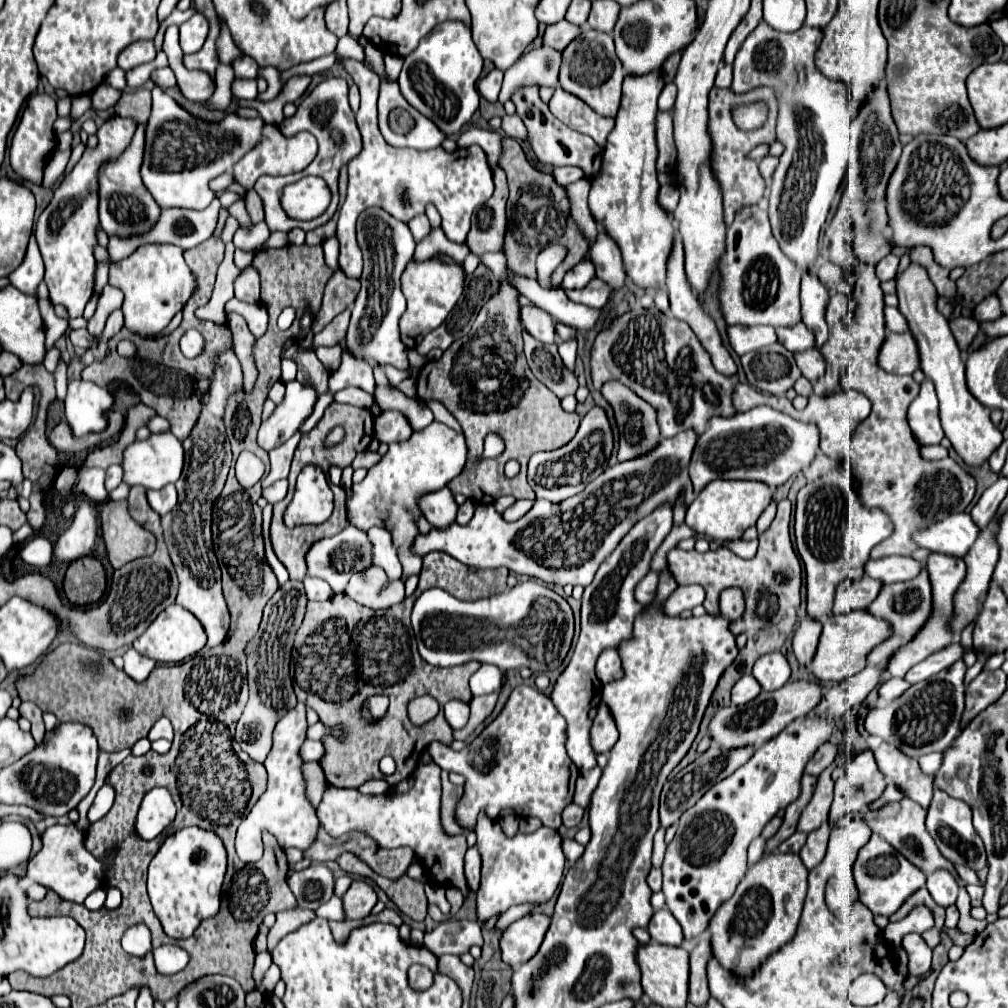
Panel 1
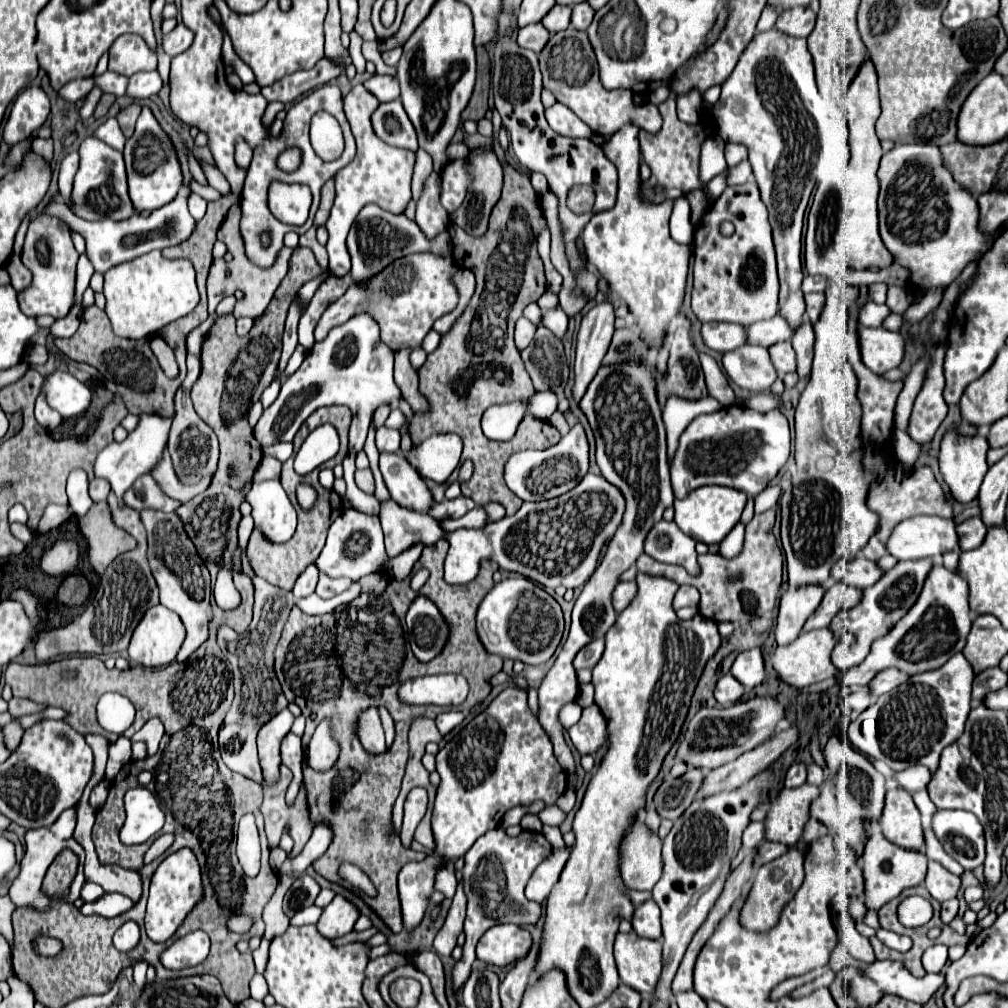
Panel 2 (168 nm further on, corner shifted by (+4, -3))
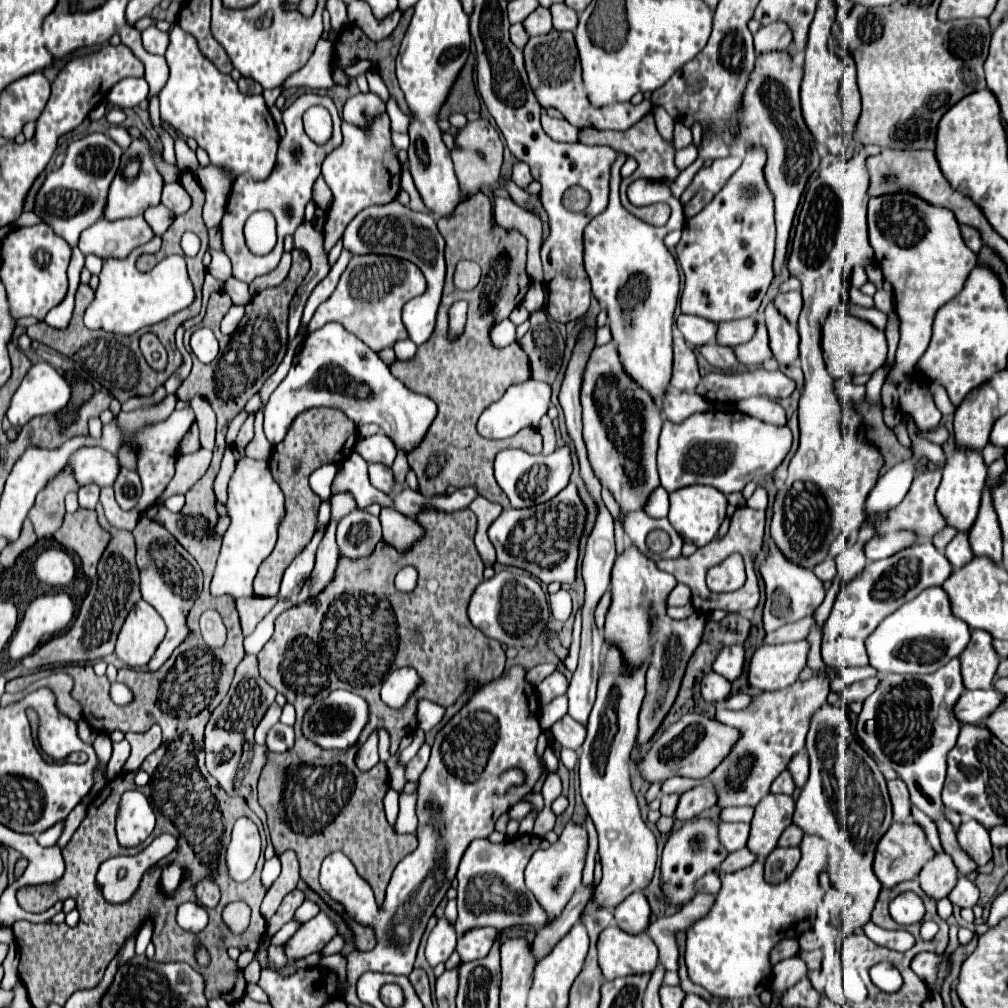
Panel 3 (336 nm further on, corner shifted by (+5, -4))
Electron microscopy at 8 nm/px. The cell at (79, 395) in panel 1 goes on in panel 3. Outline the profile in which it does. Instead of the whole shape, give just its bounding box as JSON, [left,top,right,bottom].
[7,362,71,428]

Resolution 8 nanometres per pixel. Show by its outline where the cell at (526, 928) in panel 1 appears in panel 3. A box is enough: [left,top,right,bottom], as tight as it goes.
[457,928,501,962]

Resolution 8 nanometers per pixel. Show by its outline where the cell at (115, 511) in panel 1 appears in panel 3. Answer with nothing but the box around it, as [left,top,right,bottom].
[55,508,111,578]

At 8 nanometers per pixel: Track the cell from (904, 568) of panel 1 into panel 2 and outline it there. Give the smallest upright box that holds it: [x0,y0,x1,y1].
[830,557,882,589]

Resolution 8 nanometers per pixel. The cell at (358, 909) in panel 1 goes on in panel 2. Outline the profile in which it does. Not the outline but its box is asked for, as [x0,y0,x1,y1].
[316,895,358,939]

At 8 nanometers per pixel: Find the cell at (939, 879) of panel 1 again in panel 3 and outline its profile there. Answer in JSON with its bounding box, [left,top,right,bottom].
[919,854,959,900]

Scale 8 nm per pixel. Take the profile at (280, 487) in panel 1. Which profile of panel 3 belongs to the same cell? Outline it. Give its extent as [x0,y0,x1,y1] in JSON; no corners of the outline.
[211,458,285,598]

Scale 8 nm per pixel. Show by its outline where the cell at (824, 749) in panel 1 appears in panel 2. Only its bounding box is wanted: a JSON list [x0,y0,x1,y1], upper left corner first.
[784,763,806,787]

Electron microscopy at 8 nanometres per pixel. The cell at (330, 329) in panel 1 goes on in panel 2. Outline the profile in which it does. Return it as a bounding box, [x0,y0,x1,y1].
[314,253,458,351]

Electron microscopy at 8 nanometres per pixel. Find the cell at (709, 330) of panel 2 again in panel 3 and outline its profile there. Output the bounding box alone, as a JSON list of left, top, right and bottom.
[675,314,717,348]

